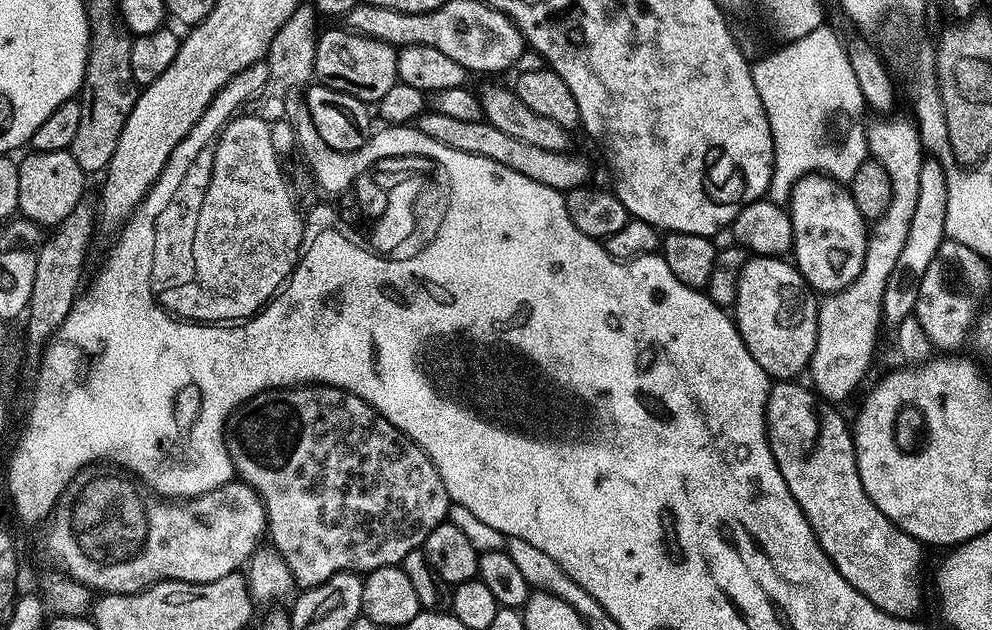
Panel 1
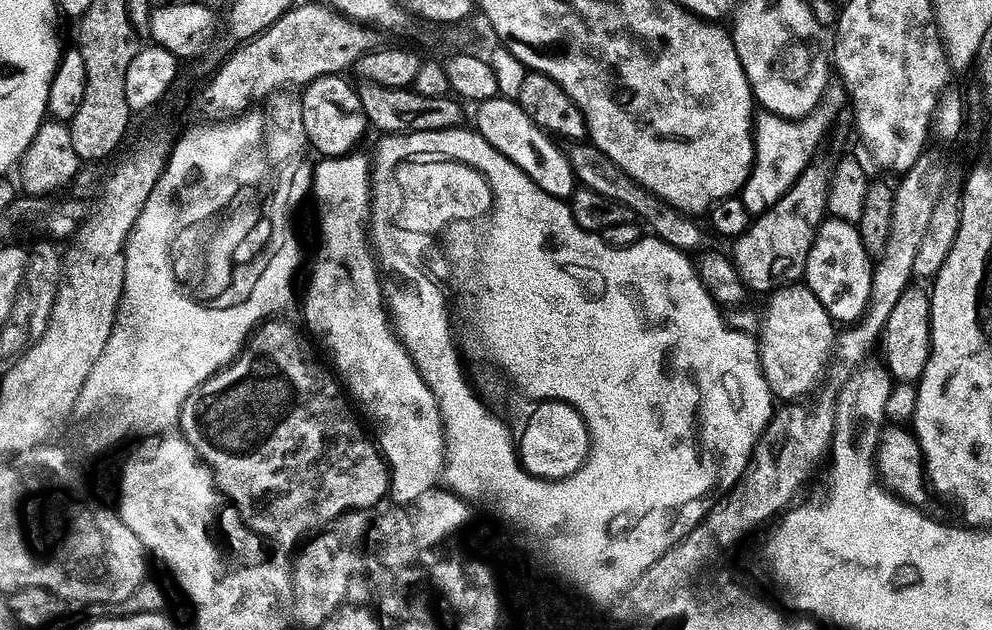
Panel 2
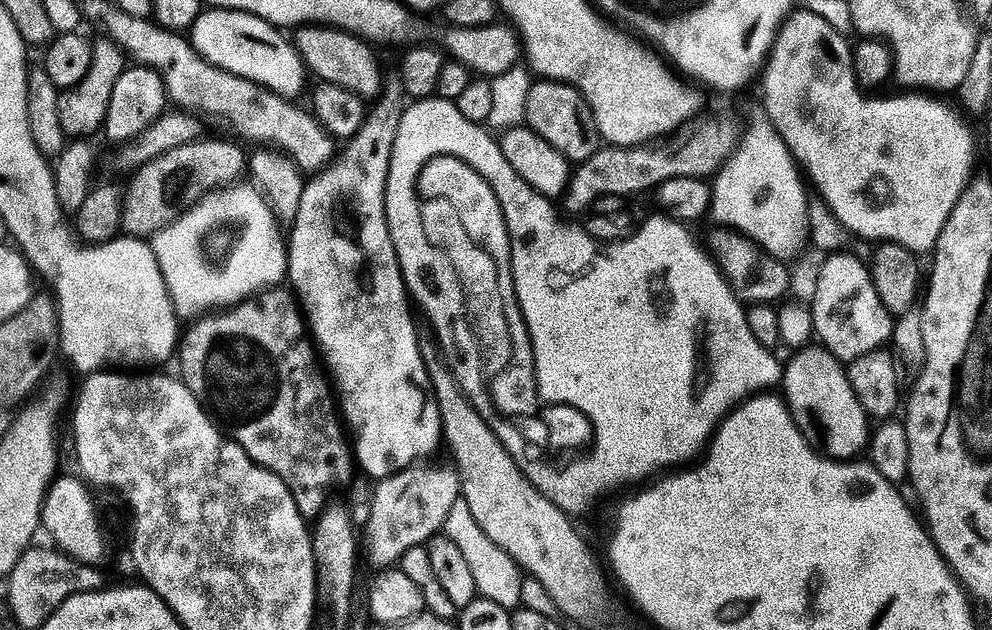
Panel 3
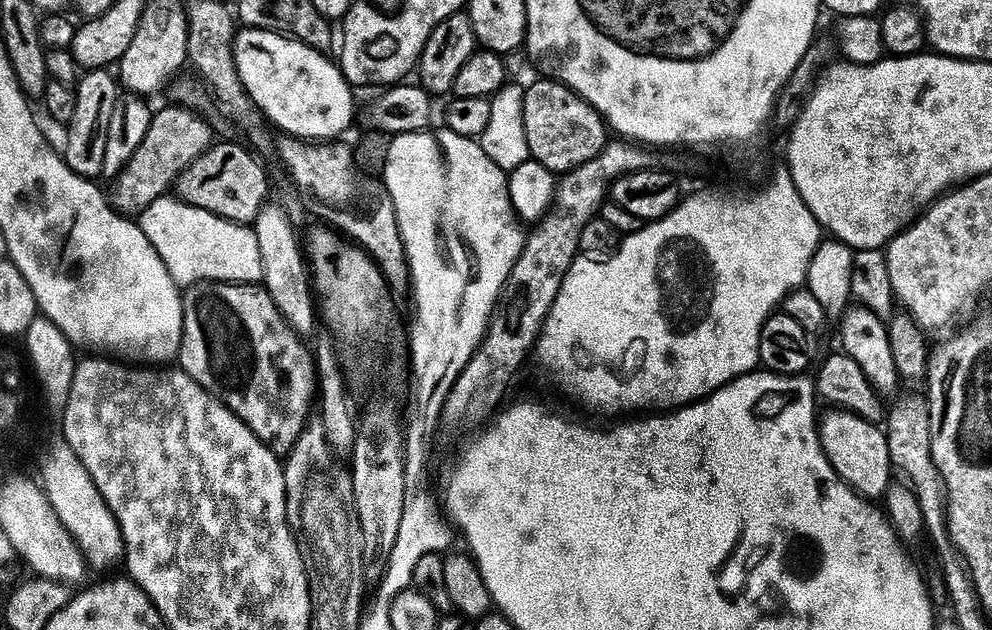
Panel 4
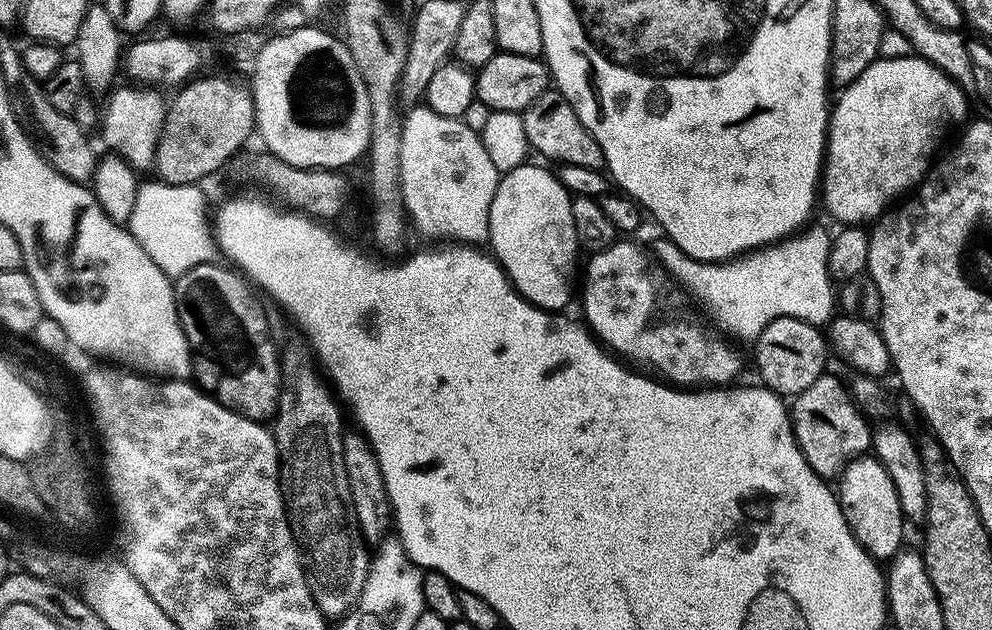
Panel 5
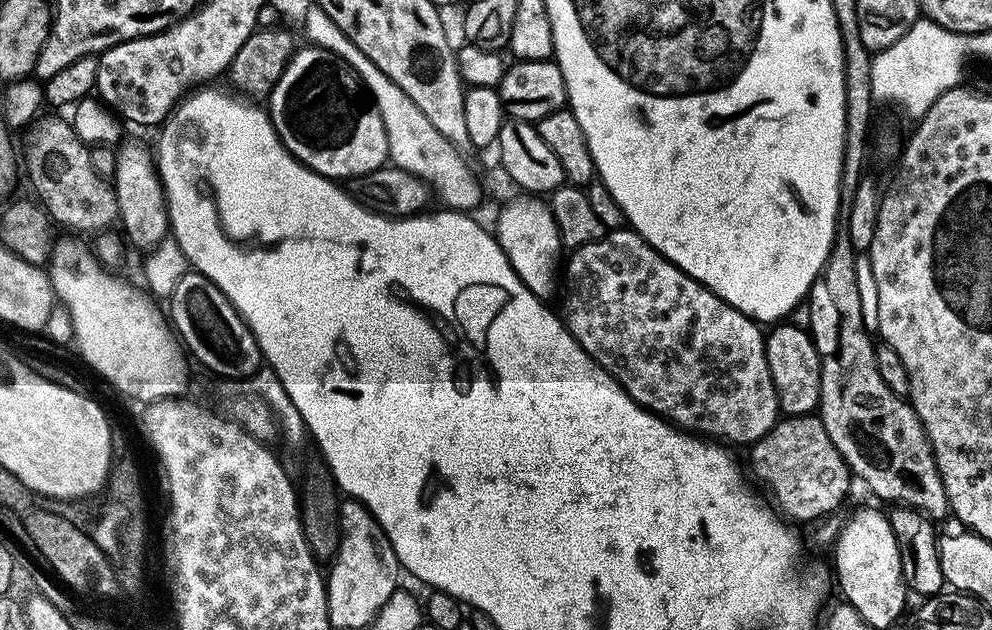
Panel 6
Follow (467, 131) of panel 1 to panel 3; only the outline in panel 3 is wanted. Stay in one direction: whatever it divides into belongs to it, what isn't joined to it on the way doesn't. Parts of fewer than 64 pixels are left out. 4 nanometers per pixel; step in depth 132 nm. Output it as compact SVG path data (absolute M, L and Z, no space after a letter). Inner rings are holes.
M306 24L295 29L294 47L299 52L305 69L311 75L313 72L317 81L350 90L350 94L359 96L365 102L375 101L385 91L386 72L380 69L380 64L372 53L373 45L354 34L340 28L326 28L323 24Z

